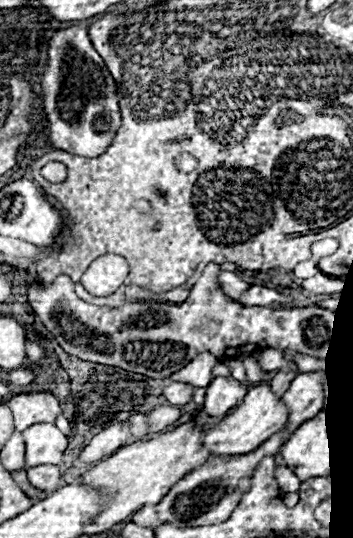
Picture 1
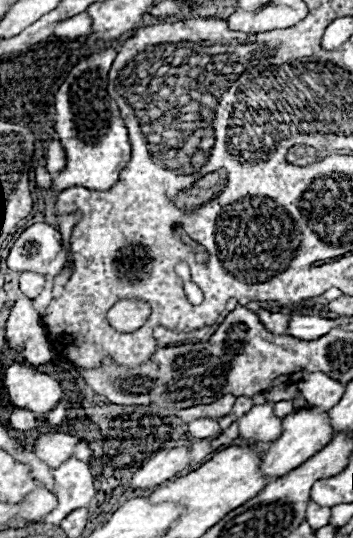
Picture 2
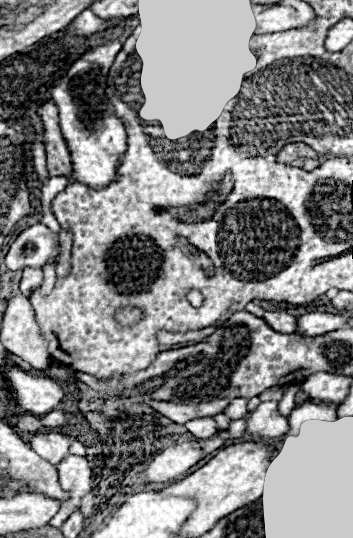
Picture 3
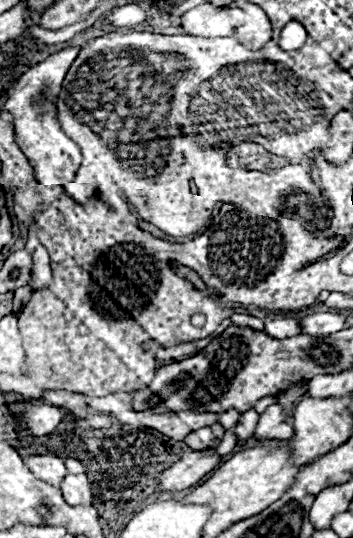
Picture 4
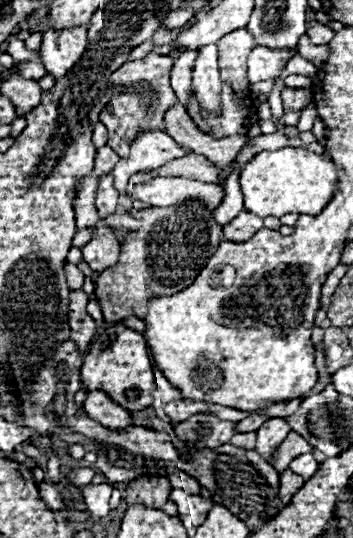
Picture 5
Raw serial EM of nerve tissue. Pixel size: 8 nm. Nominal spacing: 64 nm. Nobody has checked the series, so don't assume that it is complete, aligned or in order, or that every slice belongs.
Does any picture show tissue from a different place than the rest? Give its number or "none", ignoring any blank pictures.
5

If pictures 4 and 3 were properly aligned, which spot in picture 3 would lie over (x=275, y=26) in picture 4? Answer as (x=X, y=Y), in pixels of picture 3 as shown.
(x=326, y=26)

